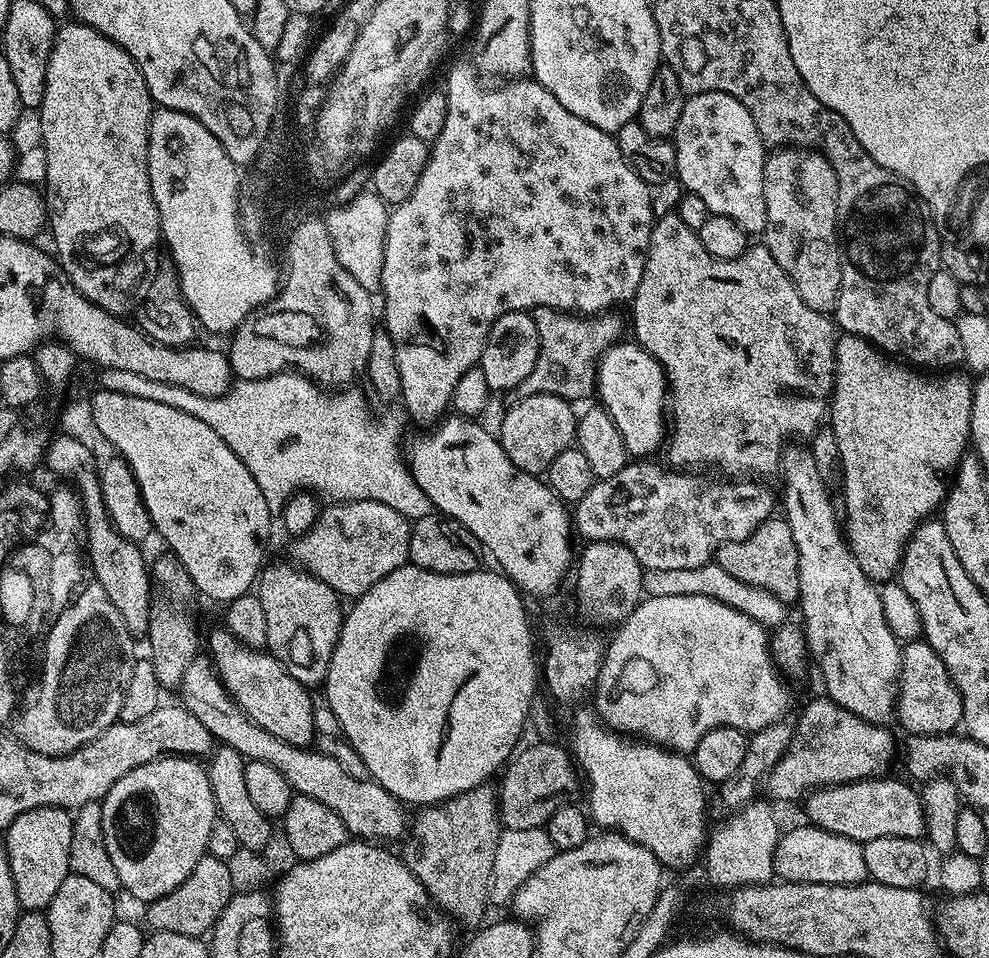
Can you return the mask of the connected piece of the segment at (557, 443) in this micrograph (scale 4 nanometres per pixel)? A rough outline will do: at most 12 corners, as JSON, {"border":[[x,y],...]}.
{"border":[[545,392],[516,400],[498,439],[518,470],[547,473],[577,413]]}

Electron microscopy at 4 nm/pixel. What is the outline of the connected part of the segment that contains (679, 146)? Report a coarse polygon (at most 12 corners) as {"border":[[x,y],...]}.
{"border":[[697,92],[674,133],[681,185],[749,234],[766,226],[750,110]]}

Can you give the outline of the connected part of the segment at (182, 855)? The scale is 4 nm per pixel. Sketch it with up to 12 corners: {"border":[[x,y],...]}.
{"border":[[162,756],[110,786],[121,889],[170,894],[218,819],[207,767]]}

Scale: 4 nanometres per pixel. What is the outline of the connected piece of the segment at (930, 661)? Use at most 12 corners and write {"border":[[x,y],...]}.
{"border":[[927,639],[905,643],[894,709],[905,733],[946,736],[962,698]]}

